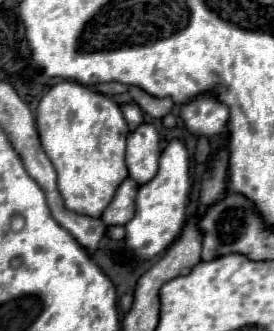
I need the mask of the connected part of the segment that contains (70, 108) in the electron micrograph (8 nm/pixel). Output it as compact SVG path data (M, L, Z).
M58 82L40 100L36 110L36 126L40 142L58 172L58 190L68 210L100 218L114 198L114 192L128 176L124 162L128 124L120 106L78 82Z

